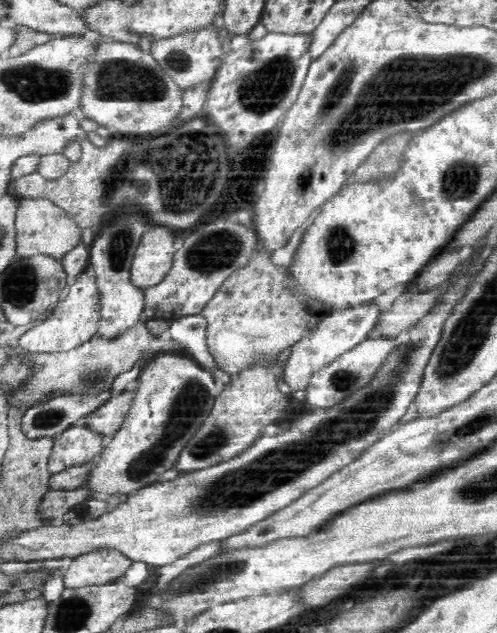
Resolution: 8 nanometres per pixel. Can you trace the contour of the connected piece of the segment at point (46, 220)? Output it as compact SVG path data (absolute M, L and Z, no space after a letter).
M21 199L21 206L17 212L16 227L16 256L35 258L35 256L49 256L61 261L70 250L79 244L81 237L80 226L66 216L57 206L47 201L33 202Z

